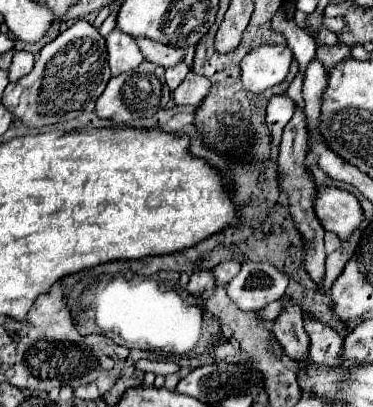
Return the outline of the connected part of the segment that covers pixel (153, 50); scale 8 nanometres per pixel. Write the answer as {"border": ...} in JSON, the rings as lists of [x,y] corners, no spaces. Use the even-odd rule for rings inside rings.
{"border":[[[140,37],[138,45],[140,45],[140,51],[144,53],[144,57],[150,63],[156,63],[156,65],[162,65],[162,67],[174,67],[184,59],[184,49],[176,49],[176,47],[170,47],[170,45],[160,45],[152,39]]]}

